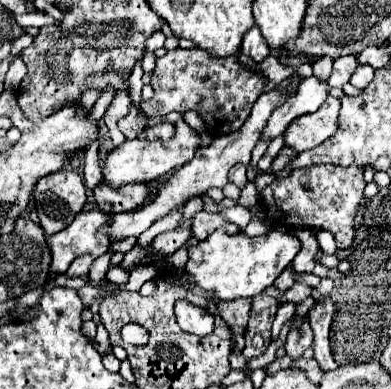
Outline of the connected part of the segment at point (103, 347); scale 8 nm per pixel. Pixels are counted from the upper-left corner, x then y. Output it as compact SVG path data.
M102 323L98 325L98 335L96 335L96 339L94 339L94 347L96 347L96 351L98 351L100 355L112 353L112 345L110 345L110 341L108 341L108 333L106 333L106 329L104 329Z

